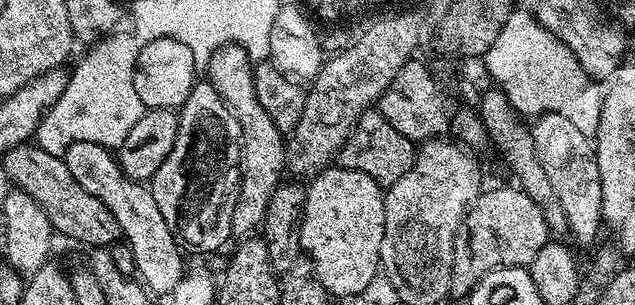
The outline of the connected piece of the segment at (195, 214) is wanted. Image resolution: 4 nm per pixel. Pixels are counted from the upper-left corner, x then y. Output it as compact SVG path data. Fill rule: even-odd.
M206 79L196 80L189 99L178 110L179 130L173 149L168 158L161 163L149 180L149 188L157 207L154 212L159 220L164 221L176 238L184 246L192 245L195 249L219 249L233 237L233 207L239 194L239 155L241 138L239 124L230 109L223 104L211 82Z

